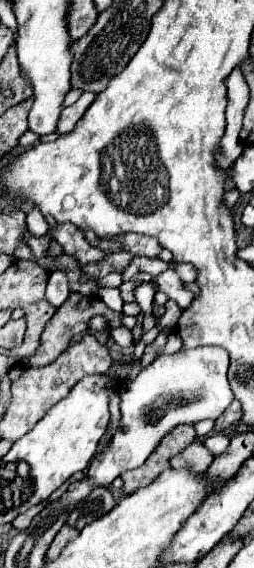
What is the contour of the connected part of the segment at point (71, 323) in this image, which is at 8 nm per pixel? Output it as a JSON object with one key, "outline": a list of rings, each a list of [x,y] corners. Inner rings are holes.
{"outline":[[[72,292],[70,298],[64,302],[64,306],[58,308],[58,314],[54,314],[52,320],[48,322],[48,326],[46,326],[46,330],[44,330],[44,334],[42,334],[41,344],[32,358],[26,360],[26,366],[45,366],[52,363],[54,358],[56,358],[62,350],[66,350],[66,346],[68,346],[68,342],[70,342],[72,336],[82,334],[82,332],[88,330],[88,322],[90,322],[90,318],[96,316],[96,314],[108,318],[108,322],[110,322],[112,326],[122,326],[122,316],[124,316],[122,312],[114,312],[114,310],[110,310],[110,308],[108,308],[98,296],[90,296],[90,298],[86,298],[84,294]]]}

